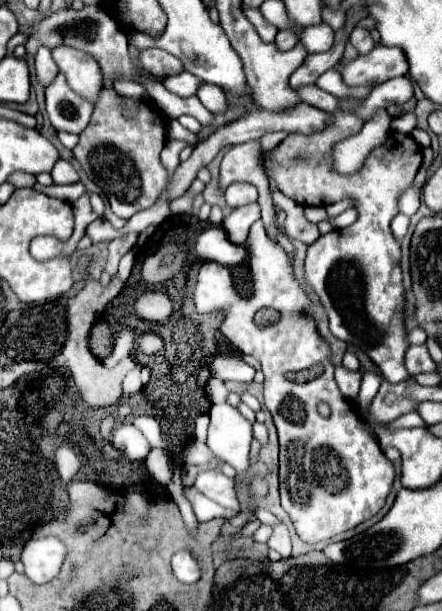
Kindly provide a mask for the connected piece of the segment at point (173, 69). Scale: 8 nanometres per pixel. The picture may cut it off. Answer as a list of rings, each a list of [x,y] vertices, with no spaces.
[[[162,49],[140,51],[138,59],[140,59],[142,69],[154,77],[170,77],[170,75],[178,75],[184,71],[182,61],[178,61],[174,55],[162,51]]]

